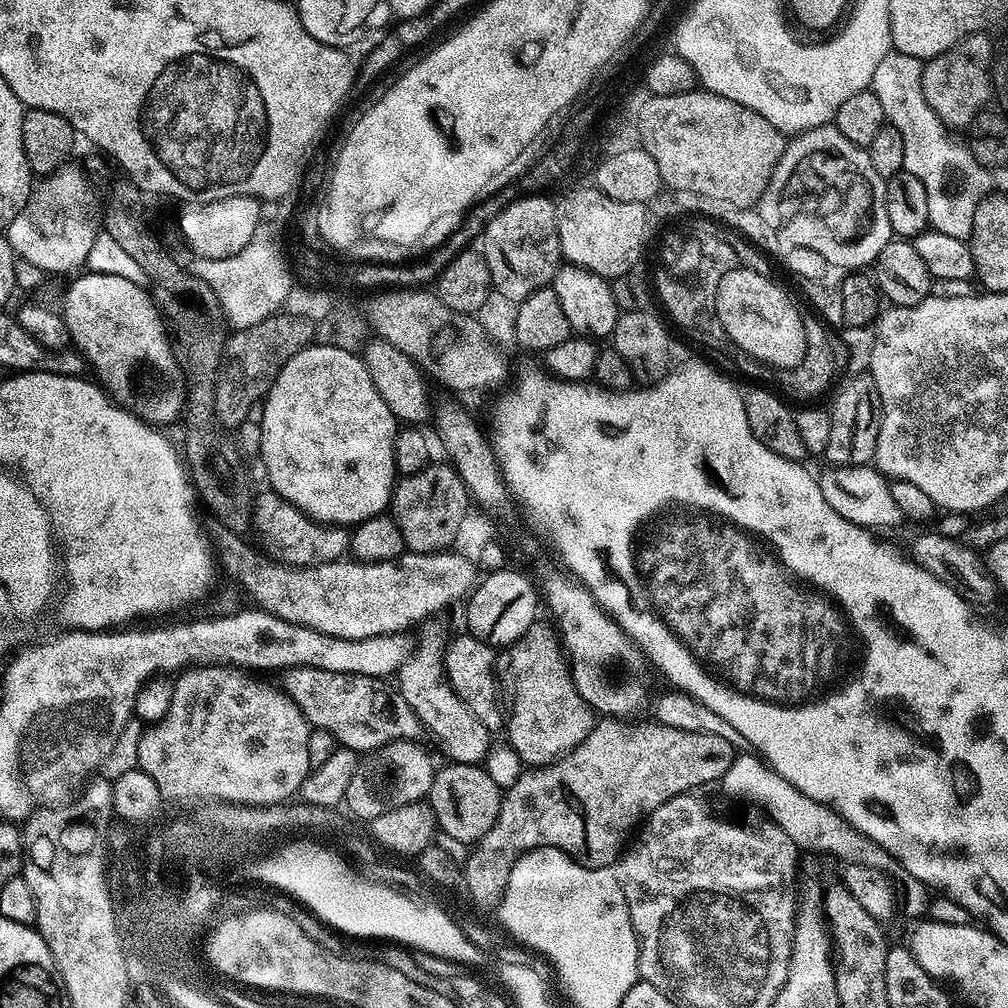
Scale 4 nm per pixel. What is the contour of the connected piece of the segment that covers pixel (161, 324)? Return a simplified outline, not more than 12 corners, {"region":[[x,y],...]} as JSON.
{"region":[[85,271],[62,315],[113,404],[177,423],[185,365],[151,291]]}

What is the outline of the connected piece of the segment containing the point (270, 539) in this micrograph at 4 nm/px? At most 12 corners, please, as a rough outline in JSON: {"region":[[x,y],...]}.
{"region":[[271,490],[254,500],[254,528],[288,544],[294,568],[334,563],[347,527],[323,525]]}

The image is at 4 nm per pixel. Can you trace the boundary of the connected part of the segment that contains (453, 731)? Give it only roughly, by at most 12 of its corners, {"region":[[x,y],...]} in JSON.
{"region":[[424,628],[398,691],[449,761],[480,764],[490,733],[444,674],[446,639]]}

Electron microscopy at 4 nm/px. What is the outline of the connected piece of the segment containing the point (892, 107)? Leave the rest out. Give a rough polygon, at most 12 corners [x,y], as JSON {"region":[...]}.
{"region":[[888,52],[870,90],[926,190],[928,223],[968,240],[993,173],[944,136],[925,61]]}

